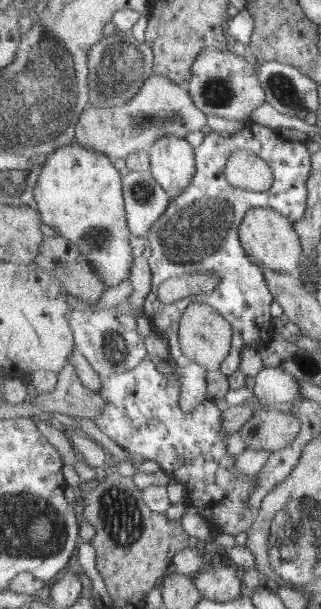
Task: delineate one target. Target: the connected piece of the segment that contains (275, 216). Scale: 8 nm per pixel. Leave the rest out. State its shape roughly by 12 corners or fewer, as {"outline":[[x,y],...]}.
{"outline":[[255,206],[239,239],[264,267],[297,276],[304,249],[295,225]]}

